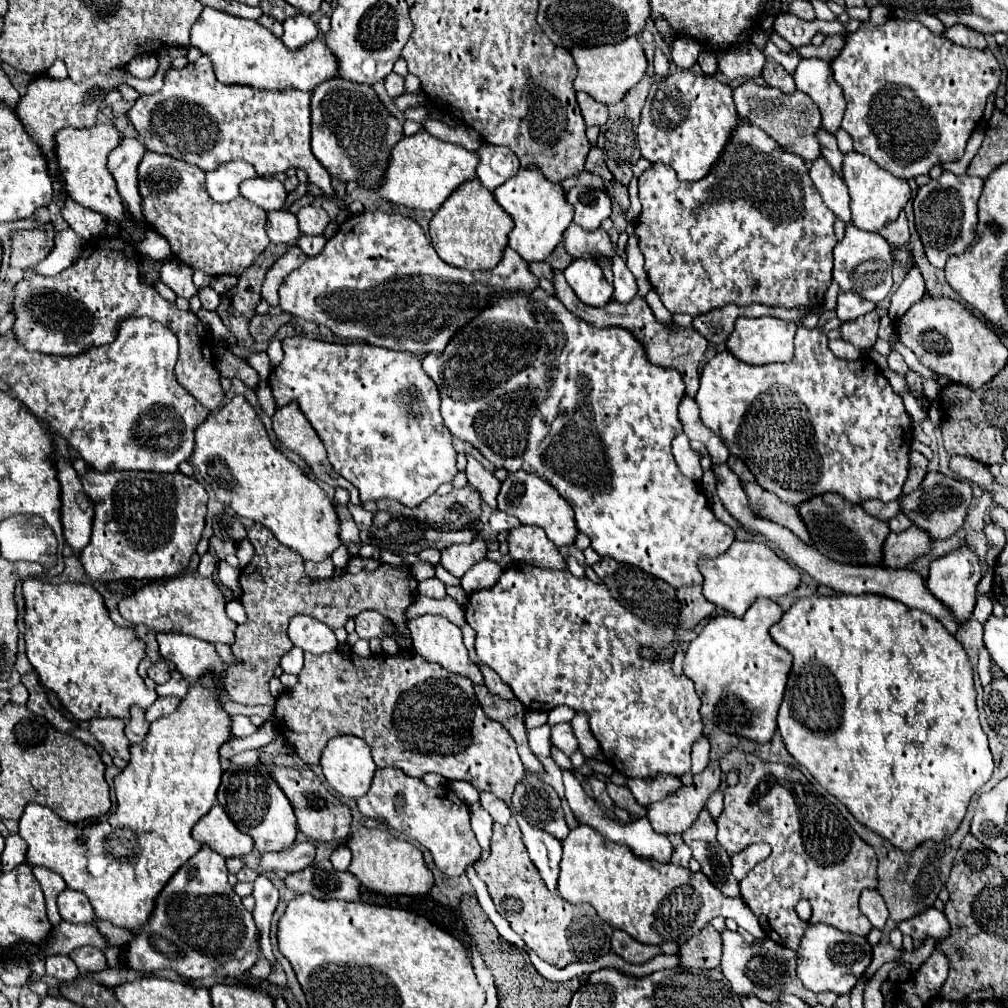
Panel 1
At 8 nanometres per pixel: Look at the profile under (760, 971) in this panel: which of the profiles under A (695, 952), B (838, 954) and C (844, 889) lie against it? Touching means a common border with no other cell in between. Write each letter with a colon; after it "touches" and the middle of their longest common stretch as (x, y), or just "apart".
A: touches (721, 949)
B: touches (807, 987)
C: touches (780, 944)

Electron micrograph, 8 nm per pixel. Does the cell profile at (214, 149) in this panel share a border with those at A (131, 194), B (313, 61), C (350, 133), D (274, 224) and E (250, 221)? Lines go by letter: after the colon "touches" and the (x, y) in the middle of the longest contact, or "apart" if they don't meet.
A: touches (143, 143)
B: touches (250, 85)
C: touches (310, 140)
D: apart
E: touches (177, 159)

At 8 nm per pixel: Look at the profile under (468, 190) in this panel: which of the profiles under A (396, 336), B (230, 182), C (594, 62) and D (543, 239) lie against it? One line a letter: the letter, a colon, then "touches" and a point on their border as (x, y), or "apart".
A: touches (463, 268)
B: apart
C: apart
D: touches (507, 213)

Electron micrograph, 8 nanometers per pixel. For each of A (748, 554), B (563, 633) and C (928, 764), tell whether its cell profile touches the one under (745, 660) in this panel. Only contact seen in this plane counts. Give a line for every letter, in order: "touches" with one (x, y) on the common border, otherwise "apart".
A: touches (748, 607)
B: touches (696, 692)
C: touches (789, 670)

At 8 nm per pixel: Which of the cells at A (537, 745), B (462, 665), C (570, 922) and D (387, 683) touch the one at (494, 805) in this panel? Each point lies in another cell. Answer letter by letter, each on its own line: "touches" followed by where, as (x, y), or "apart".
A: apart
B: apart
C: touches (502, 823)
D: touches (495, 795)

